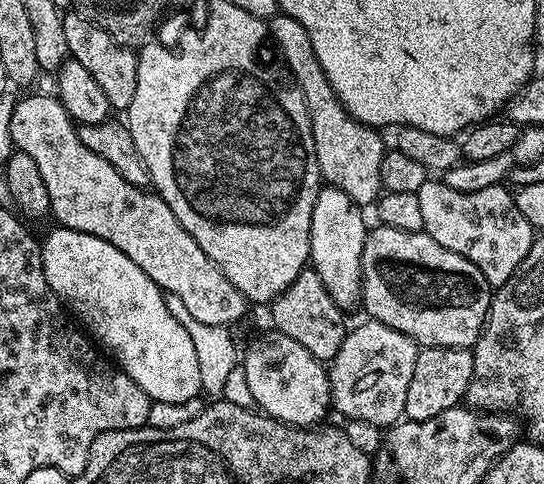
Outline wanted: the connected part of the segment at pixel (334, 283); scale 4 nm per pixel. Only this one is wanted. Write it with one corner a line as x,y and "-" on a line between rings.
326,184
316,196
316,208
312,208
312,232
310,233
309,265
324,280
328,296
344,312
356,307
362,301
362,257
368,233
363,207
356,203
340,188

